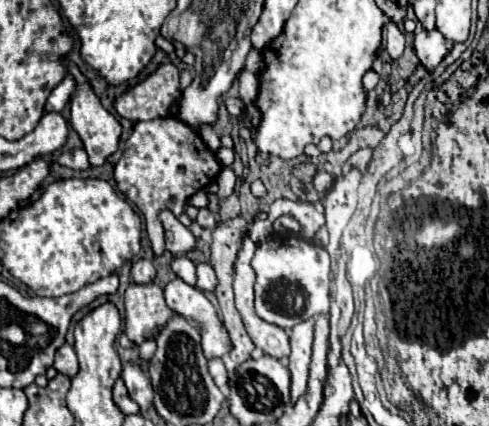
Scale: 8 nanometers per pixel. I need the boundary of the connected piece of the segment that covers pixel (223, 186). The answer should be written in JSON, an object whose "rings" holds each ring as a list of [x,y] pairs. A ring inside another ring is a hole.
{"rings":[[[224,167],[224,173],[218,177],[218,199],[226,199],[226,197],[230,197],[232,195],[232,191],[234,191],[234,181],[236,181],[236,177],[234,177],[234,173],[232,173],[232,169],[230,167]]]}

